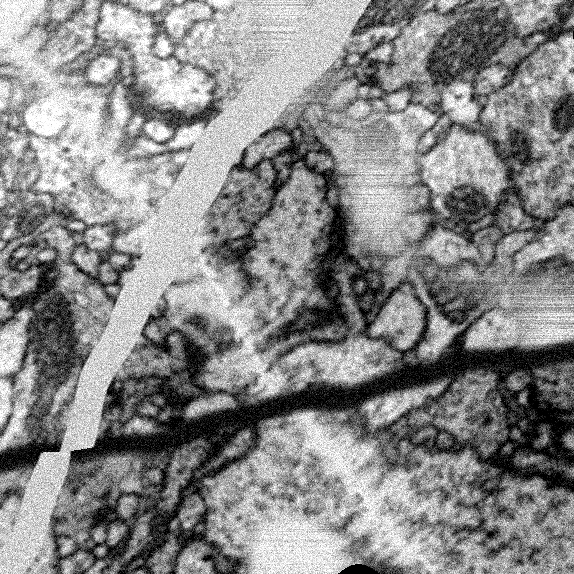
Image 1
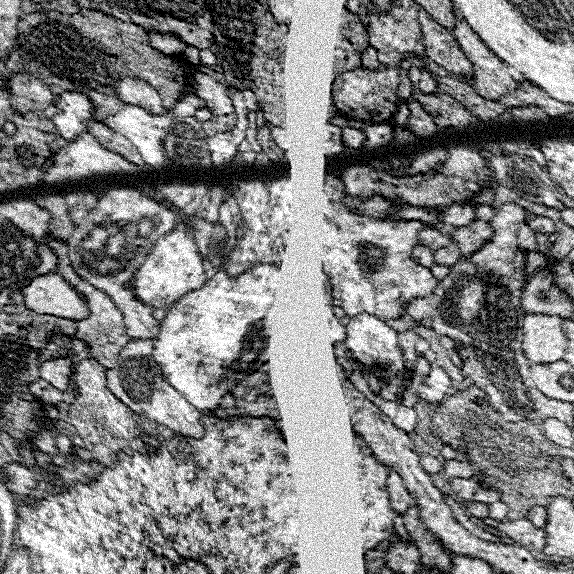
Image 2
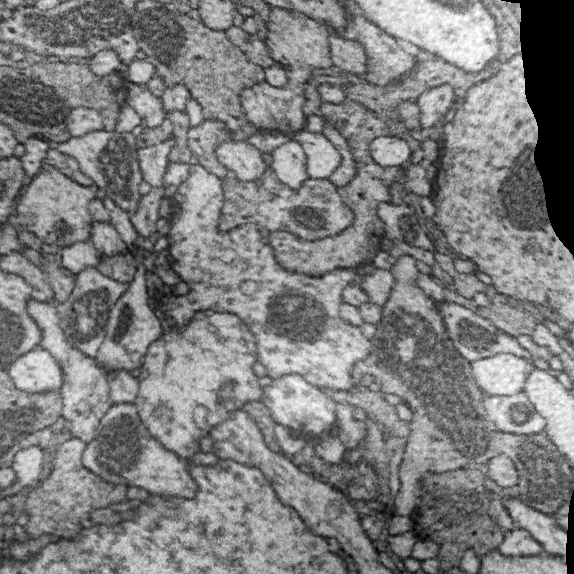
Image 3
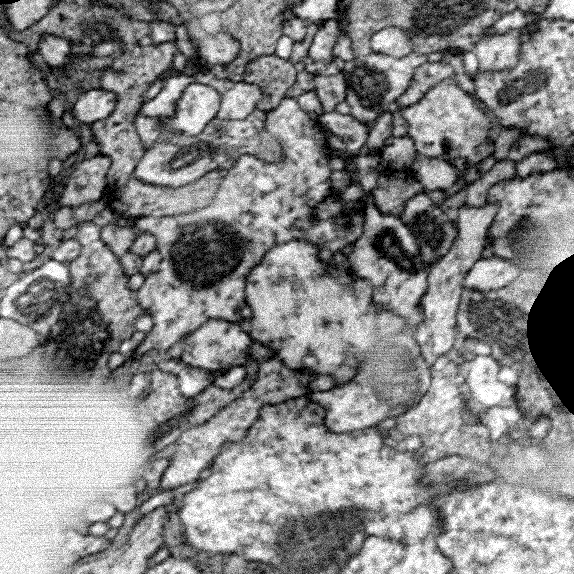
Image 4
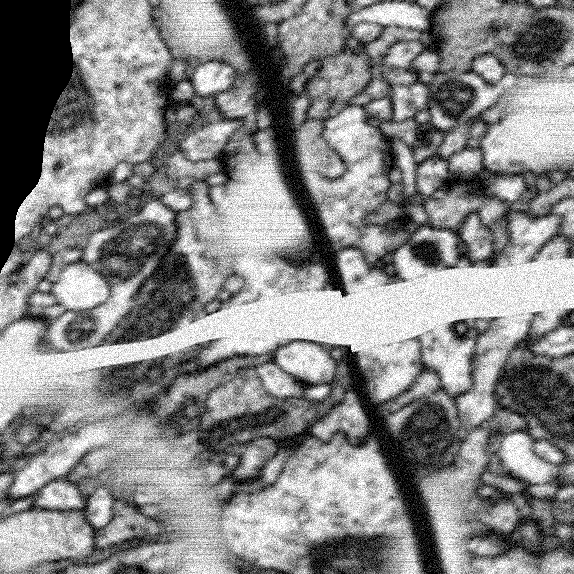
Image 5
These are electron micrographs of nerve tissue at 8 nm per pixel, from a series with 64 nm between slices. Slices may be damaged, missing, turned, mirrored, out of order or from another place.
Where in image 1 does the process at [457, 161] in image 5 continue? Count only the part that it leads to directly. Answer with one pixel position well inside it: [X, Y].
[412, 228]

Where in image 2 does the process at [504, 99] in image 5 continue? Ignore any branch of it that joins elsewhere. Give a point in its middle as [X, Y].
[115, 142]

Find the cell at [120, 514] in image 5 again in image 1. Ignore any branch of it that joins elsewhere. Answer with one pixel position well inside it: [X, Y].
[81, 560]

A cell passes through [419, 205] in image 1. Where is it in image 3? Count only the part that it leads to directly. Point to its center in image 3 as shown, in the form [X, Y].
[98, 213]

